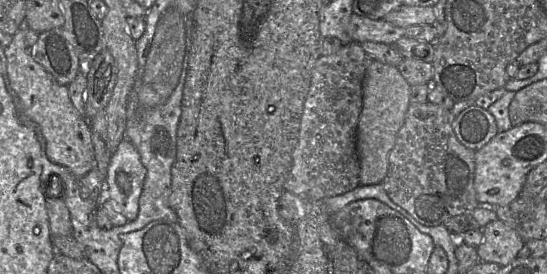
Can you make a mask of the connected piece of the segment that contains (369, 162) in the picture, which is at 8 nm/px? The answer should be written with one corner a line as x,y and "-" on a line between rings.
373,60
363,80
363,108
357,128
357,153
360,160
360,183
381,184
389,168
389,154
402,127
411,103
411,85
397,67

